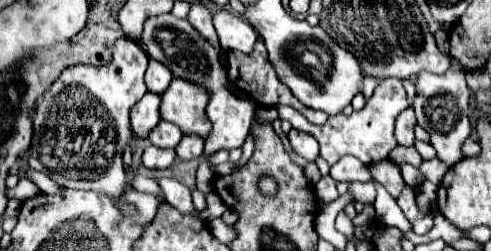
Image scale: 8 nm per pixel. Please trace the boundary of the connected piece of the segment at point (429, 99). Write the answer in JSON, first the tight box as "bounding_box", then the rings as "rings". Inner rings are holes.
{"bounding_box":[413,69,471,167],"rings":[[[449,69],[443,75],[435,75],[423,71],[419,73],[415,85],[417,85],[417,97],[415,97],[417,101],[413,101],[413,109],[417,115],[417,123],[429,133],[431,145],[437,151],[437,159],[441,159],[447,167],[451,167],[463,159],[461,145],[471,133],[471,123],[469,123],[471,89],[465,83],[465,73]]]}

